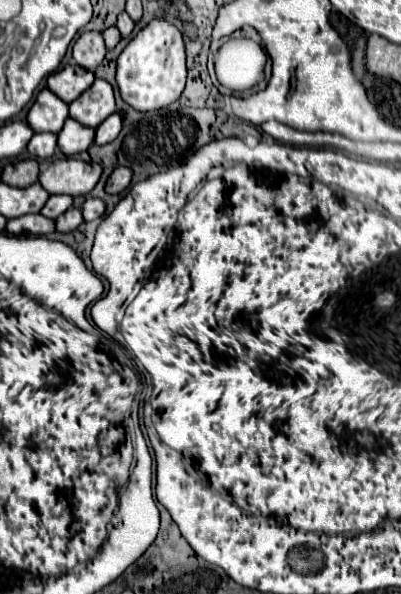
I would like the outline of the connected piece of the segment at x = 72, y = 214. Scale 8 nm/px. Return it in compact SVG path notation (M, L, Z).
M68 209L66 213L62 213L62 217L56 219L56 231L74 231L78 229L80 225L84 223L84 217L82 217L82 209Z

